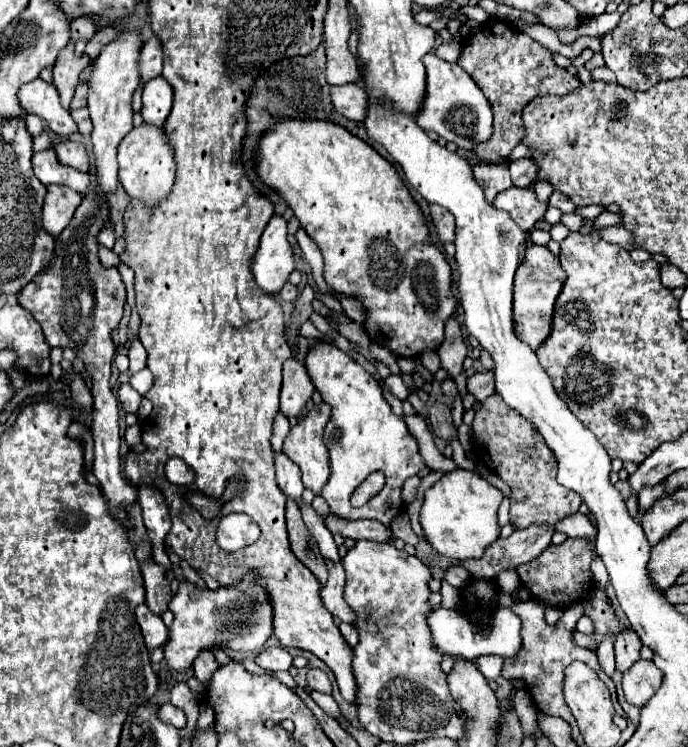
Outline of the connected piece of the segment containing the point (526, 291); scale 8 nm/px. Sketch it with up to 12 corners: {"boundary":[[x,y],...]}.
{"boundary":[[528,246],[514,278],[514,330],[536,350],[566,274]]}

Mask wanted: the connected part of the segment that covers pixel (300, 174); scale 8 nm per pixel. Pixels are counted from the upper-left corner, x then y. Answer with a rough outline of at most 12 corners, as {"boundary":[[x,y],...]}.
{"boundary":[[276,122],[254,170],[396,356],[442,344],[452,272],[398,172]]}

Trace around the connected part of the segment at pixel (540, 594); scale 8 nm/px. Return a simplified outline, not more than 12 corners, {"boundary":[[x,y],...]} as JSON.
{"boundary":[[568,538],[516,568],[528,592],[566,610],[592,586],[594,548]]}

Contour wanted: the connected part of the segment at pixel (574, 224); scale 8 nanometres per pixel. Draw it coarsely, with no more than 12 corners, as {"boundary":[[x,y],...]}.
{"boundary":[[564,214],[562,222],[570,232],[582,228],[578,214]]}

